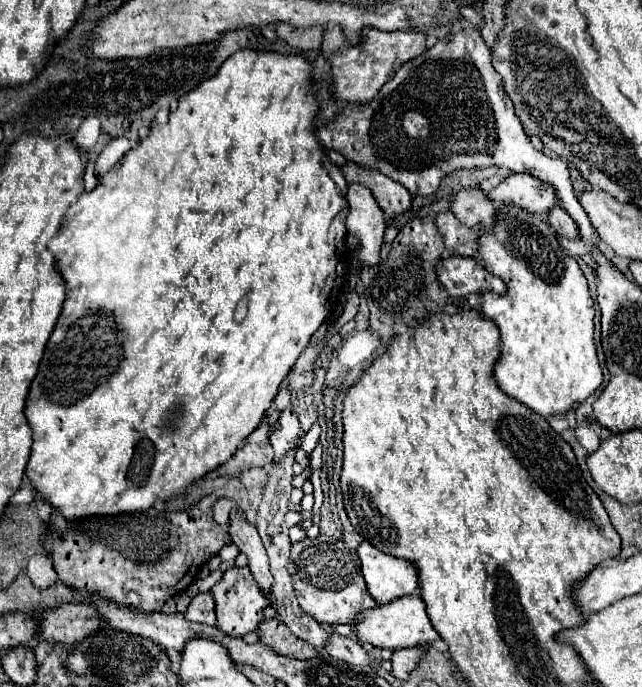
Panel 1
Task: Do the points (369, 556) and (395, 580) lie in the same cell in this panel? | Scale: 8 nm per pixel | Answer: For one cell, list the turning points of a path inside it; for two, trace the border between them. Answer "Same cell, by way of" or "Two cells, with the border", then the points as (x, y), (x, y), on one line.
Same cell, by way of (377, 562), (386, 567)

